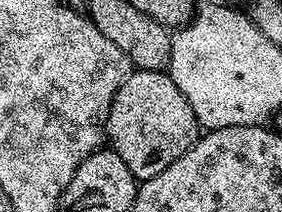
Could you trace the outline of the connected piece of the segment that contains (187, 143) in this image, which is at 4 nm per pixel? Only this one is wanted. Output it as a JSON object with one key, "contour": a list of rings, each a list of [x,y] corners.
{"contour":[[[134,69],[123,80],[111,112],[107,116],[105,136],[108,145],[131,168],[133,177],[144,180],[159,176],[163,168],[175,164],[183,152],[193,147],[199,137],[199,127],[187,96],[175,88],[168,73],[159,70]]]}

